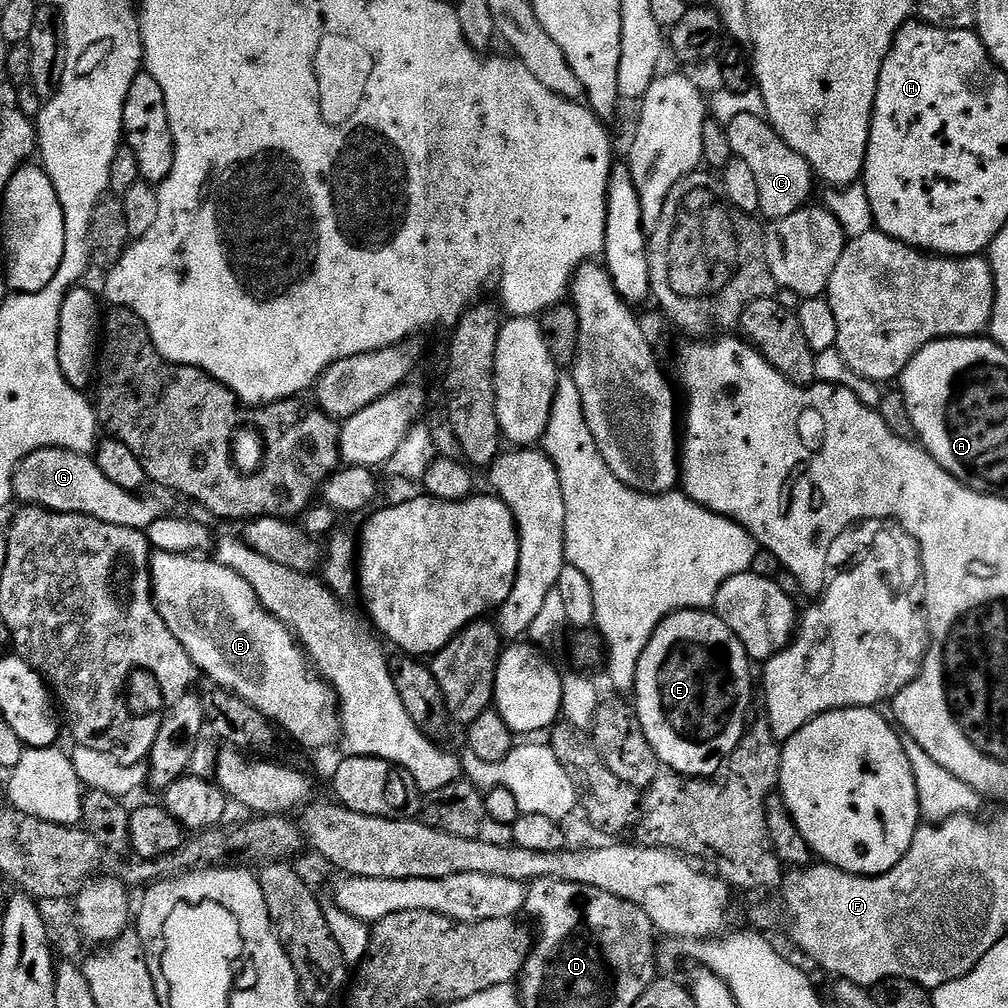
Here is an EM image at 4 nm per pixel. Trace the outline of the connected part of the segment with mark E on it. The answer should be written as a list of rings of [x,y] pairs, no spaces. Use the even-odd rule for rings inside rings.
[[[683,608],[680,612],[671,612],[657,626],[654,634],[650,638],[650,642],[646,646],[646,650],[642,650],[642,658],[638,662],[634,707],[636,709],[636,716],[640,719],[642,730],[665,769],[682,776],[711,778],[724,767],[724,759],[736,749],[738,742],[744,736],[746,727],[743,719],[746,715],[747,708],[754,704],[754,695],[752,696],[752,668],[754,668],[753,661],[748,659],[742,642],[738,642],[734,630],[730,630],[730,626],[726,626],[726,622],[722,622],[722,618],[718,618],[715,611],[702,608]]]

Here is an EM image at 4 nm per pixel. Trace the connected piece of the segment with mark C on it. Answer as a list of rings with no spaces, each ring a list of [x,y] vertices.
[[[740,112],[732,121],[727,121],[726,131],[730,138],[730,150],[735,159],[746,162],[746,166],[750,166],[754,179],[758,181],[758,202],[760,203],[759,215],[765,216],[765,221],[781,220],[790,214],[794,214],[800,208],[805,207],[809,203],[808,200],[812,196],[812,180],[814,181],[814,173],[812,167],[806,162],[806,158],[802,158],[802,154],[798,154],[786,143],[783,138],[773,130],[771,124],[763,115],[755,116],[752,112]]]

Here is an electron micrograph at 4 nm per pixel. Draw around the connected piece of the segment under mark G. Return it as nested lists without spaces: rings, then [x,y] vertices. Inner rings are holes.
[[[43,448],[16,465],[12,494],[24,506],[93,516],[107,524],[127,528],[148,529],[162,516],[158,501],[136,492],[127,492],[110,482],[92,456],[80,456],[77,452],[64,452],[60,448]]]

